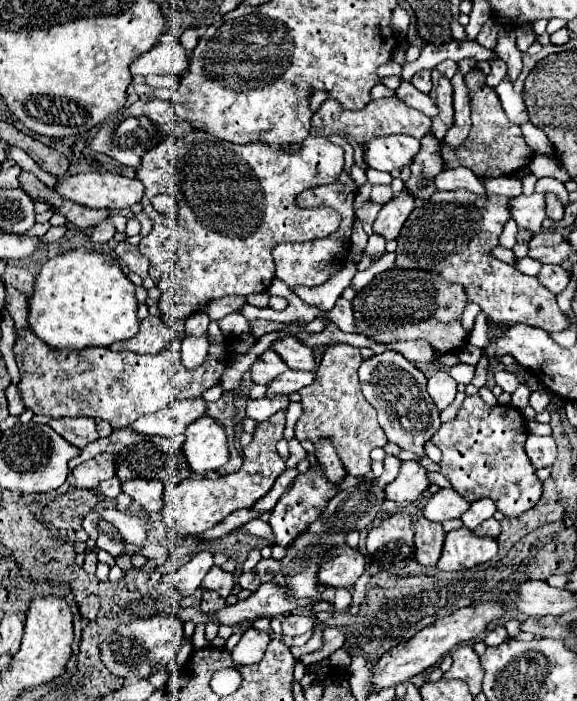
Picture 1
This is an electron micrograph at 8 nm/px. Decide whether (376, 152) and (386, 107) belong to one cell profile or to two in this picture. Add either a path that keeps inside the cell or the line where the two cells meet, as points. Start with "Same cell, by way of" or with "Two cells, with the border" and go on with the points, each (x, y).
Two cells, with the border (365, 148), (371, 140), (391, 134), (401, 133), (420, 140)

